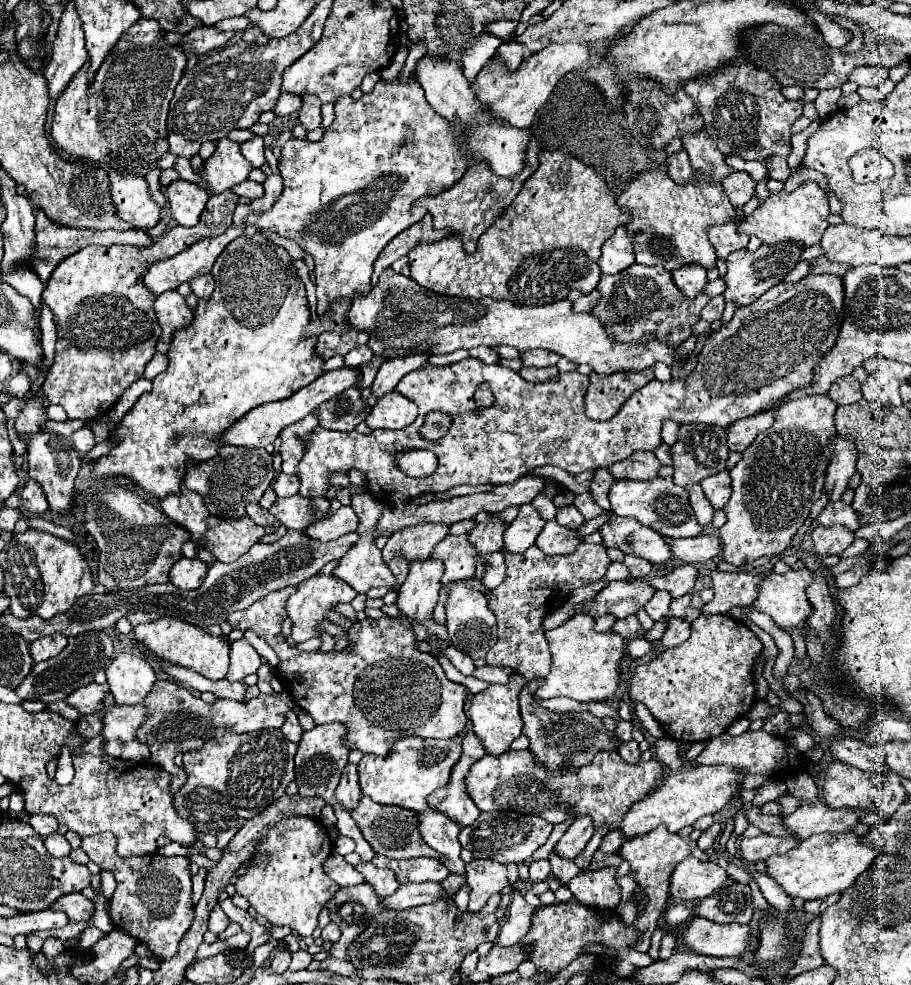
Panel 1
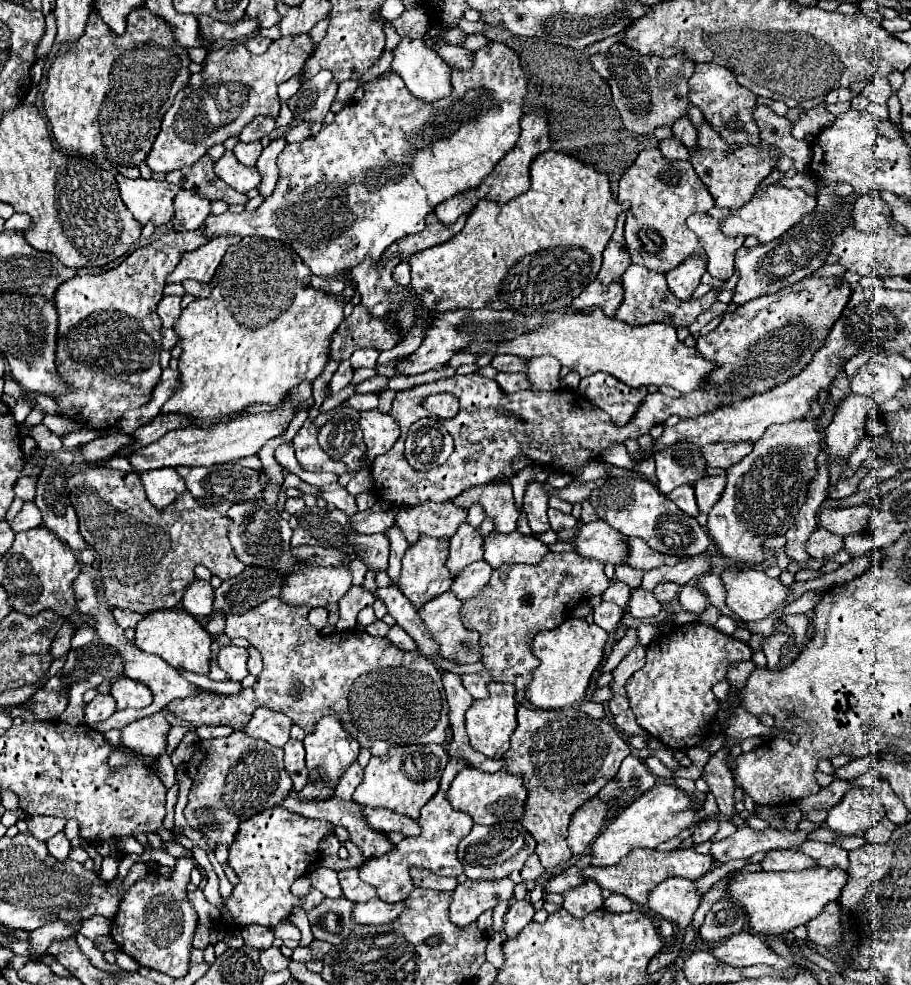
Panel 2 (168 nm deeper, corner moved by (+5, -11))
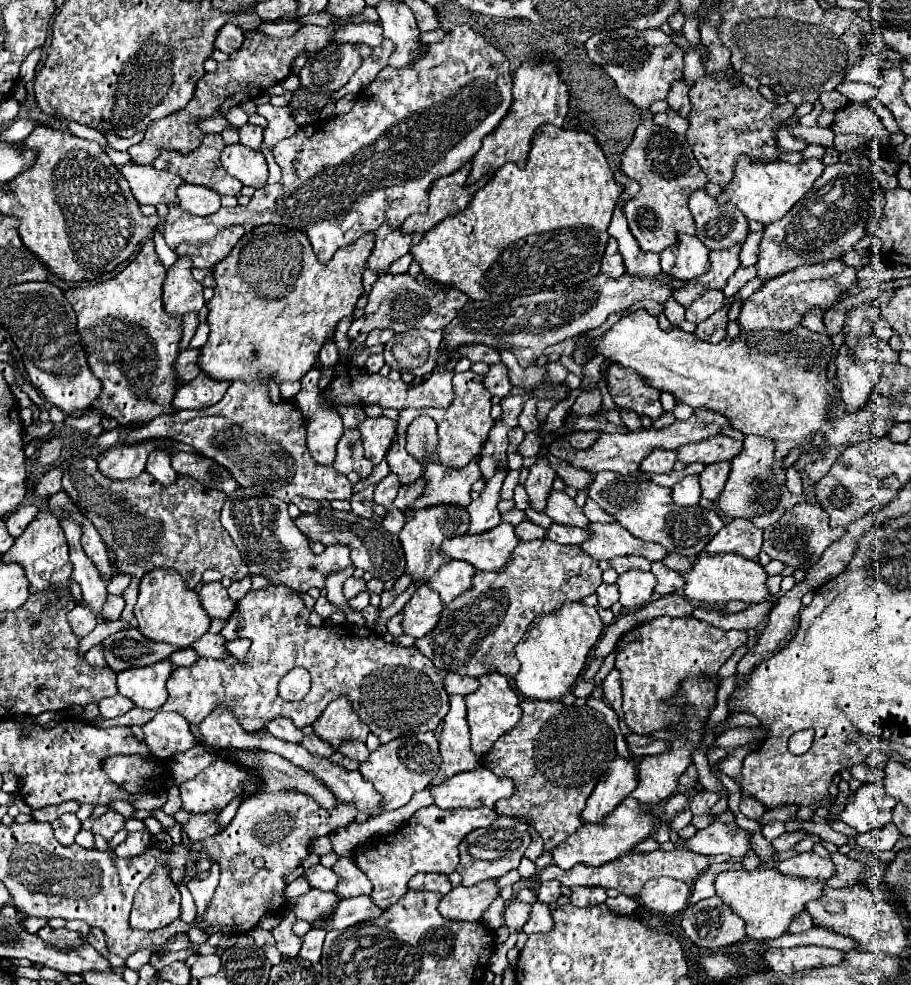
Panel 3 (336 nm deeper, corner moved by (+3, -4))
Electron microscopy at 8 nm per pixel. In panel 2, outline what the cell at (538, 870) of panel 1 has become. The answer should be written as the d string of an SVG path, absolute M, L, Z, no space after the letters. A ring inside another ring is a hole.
M533 853L529 859L527 859L527 865L521 869L521 877L523 877L523 881L537 881L539 877L543 875L543 867L541 867L541 863L539 863L539 855L537 853Z

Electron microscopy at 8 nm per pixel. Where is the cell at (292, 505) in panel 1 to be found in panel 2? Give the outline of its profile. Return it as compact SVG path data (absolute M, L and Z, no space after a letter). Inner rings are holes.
M305 507L299 513L291 515L289 525L293 529L293 539L291 543L295 547L299 545L311 545L311 547L325 547L325 549L335 549L341 553L349 553L349 557L353 555L353 559L359 559L367 565L369 571L379 573L379 571L387 571L389 565L389 539L383 533L375 533L375 535L361 535L355 533L349 525L349 515L345 515L339 509L327 511L327 509L319 509L319 507Z

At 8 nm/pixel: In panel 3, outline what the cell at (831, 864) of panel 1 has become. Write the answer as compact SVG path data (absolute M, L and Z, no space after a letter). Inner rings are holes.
M775 868L763 870L729 870L715 878L717 896L723 898L743 920L747 936L753 940L775 940L783 936L795 916L799 916L809 900L823 896L825 884L821 880L809 880L799 876L787 876Z

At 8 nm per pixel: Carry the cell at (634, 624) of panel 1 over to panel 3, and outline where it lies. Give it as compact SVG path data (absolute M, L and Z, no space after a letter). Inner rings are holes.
M601 584L597 588L597 596L599 596L599 604L603 608L611 608L619 600L619 590L617 590L615 584L611 584L611 586L609 584Z

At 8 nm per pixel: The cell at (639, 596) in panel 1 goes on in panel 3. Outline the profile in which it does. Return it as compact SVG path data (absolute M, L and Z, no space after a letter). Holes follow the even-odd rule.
M729 520L715 538L703 548L707 554L739 554L749 560L757 560L761 552L761 532L749 520Z

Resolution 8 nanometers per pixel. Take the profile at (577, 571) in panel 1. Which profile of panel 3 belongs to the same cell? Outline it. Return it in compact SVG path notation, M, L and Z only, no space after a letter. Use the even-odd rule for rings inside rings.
M551 540L521 542L513 552L513 560L505 568L497 572L477 572L473 576L471 588L443 608L441 620L435 626L435 630L419 638L415 646L441 670L457 672L465 676L499 672L513 680L519 668L519 660L515 658L515 644L523 638L529 624L537 616L559 610L567 600L581 602L581 598L593 594L601 582L603 580L601 580L599 562L593 560L581 546L561 546Z

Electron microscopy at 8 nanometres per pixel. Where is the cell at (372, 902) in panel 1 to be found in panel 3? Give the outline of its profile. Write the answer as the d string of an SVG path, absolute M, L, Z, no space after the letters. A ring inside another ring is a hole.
M311 890L297 900L291 900L291 910L297 914L299 920L307 920L313 924L313 920L325 920L333 914L333 908L337 908L337 900L341 900L335 892L317 892Z

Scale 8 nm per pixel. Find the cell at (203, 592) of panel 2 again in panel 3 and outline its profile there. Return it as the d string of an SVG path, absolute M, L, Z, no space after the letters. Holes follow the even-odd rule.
M207 582L197 586L199 602L205 608L205 612L211 618L229 618L235 610L235 602L229 598L227 588L221 586L221 582Z

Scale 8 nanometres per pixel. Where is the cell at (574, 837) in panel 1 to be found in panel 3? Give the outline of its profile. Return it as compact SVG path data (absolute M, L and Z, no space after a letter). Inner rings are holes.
M615 758L613 764L609 766L609 772L601 776L597 782L597 788L593 796L589 796L585 810L581 812L581 822L583 824L601 824L617 804L631 796L631 792L637 788L637 774L635 774L635 764L633 760L625 758Z

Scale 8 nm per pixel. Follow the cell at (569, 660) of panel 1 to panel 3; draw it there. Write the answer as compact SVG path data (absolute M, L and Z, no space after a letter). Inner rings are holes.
M565 602L557 612L535 618L525 636L515 646L521 668L515 676L517 690L531 700L559 700L571 692L585 660L603 632L603 622L593 606L581 602Z

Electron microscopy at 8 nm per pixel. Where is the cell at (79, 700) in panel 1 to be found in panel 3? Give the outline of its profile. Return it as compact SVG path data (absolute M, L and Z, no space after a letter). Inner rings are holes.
M115 694L111 698L105 698L99 702L99 708L101 708L101 716L103 718L115 718L115 716L121 716L125 714L127 710L133 708L133 702L121 694Z

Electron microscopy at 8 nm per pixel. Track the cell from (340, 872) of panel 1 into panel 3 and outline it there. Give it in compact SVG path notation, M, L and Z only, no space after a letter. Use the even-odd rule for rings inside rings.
M321 864L309 868L305 872L305 876L307 876L311 888L317 888L317 890L333 890L339 882L339 876L331 868L325 868Z

